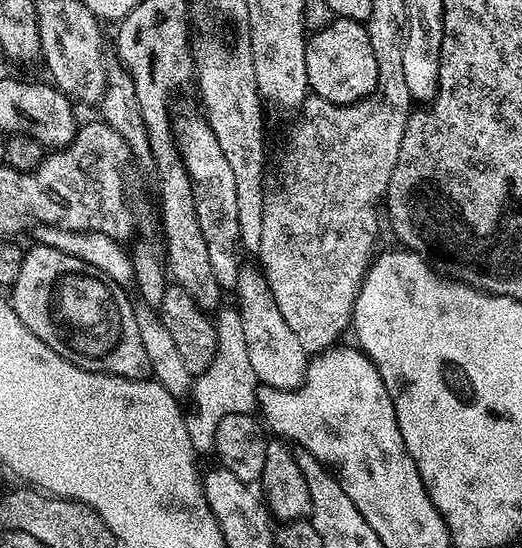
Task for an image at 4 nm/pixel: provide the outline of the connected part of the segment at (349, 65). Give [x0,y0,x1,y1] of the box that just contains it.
[306,19,378,104]

